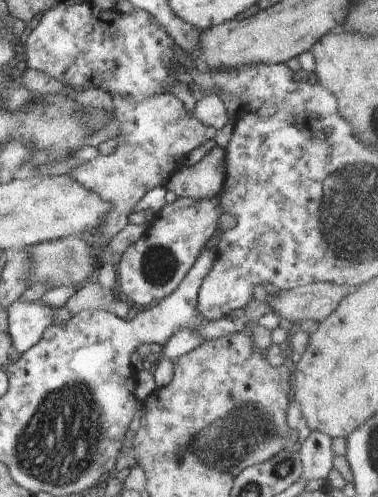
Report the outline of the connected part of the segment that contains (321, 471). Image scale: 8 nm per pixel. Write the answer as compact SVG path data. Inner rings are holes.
M312 431L299 450L302 476L299 480L325 480L333 469L332 438L324 432Z

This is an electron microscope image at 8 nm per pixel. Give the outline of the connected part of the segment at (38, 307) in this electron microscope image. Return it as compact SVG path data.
M16 300L7 310L13 350L23 353L38 344L45 328L51 325L52 311L39 301Z

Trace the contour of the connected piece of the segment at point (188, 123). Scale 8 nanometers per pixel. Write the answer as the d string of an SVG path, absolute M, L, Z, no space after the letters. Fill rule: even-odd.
M170 93L150 96L142 102L124 96L111 97L115 119L120 122L120 135L115 138L116 150L108 156L96 156L90 162L78 164L69 174L76 184L90 188L102 196L102 200L112 204L110 216L106 216L104 224L98 231L86 236L91 244L90 250L96 257L107 249L112 237L129 224L129 213L133 212L140 198L156 186L171 186L172 175L184 166L188 154L215 135L214 128L198 122L194 115L187 112L182 100ZM92 238L97 242L92 244Z

